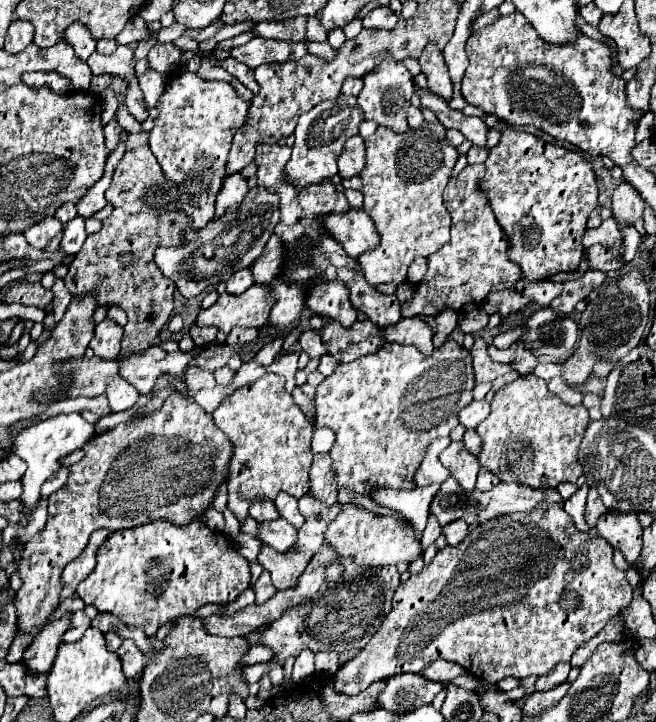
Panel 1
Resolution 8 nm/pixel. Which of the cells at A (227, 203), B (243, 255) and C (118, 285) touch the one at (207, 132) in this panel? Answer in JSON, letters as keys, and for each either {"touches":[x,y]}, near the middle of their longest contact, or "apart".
{"A":{"touches":[217,195]},"B":{"touches":[205,225]},"C":{"touches":[168,181]}}

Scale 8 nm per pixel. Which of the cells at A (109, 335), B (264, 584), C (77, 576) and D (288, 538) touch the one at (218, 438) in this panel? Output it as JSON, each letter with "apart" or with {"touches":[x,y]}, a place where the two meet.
{"A":"apart","B":"apart","C":{"touches":[81,551]},"D":"apart"}

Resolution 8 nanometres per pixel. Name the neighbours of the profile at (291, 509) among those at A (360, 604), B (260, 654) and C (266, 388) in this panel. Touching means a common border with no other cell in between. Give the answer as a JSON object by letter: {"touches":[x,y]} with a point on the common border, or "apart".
{"A":"apart","B":"apart","C":{"touches":[286,493]}}

